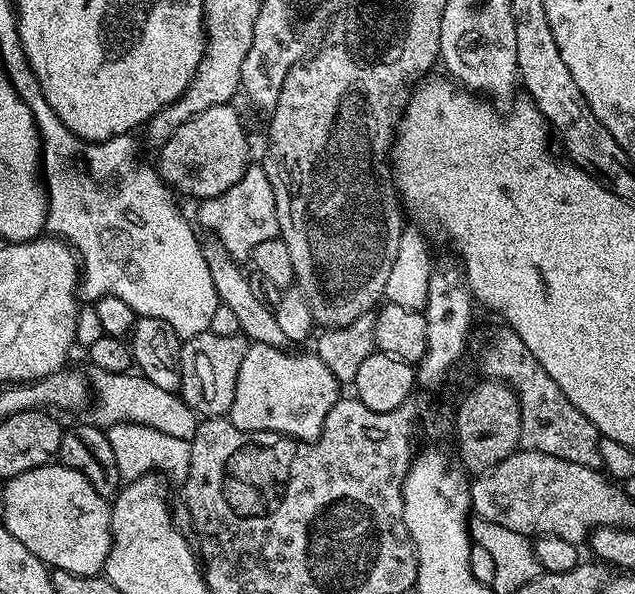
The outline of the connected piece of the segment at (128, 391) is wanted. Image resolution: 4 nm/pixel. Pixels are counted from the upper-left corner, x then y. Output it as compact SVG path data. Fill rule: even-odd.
M94 368L88 376L93 391L96 390L98 405L94 408L93 423L99 426L109 426L122 422L140 423L158 430L161 434L175 438L193 440L200 417L182 401L178 392L160 390L156 382L148 382L148 378L133 371L120 374L108 374L104 370Z

